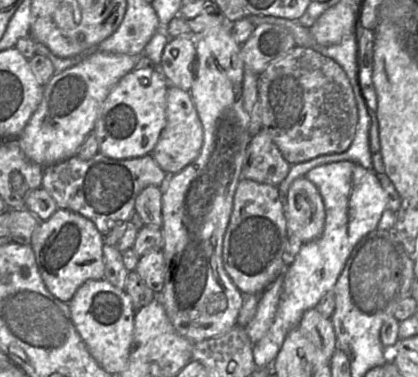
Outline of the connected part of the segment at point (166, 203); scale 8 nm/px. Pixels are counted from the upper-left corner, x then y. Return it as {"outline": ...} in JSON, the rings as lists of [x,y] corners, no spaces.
{"outline":[[[221,25],[207,30],[204,34],[194,35],[196,42],[196,61],[193,64],[195,75],[194,82],[190,89],[190,94],[197,109],[200,121],[203,126],[203,145],[198,157],[180,172],[168,177],[163,188],[162,198],[162,233],[163,233],[163,254],[165,259],[165,280],[161,293],[157,297],[161,301],[168,318],[178,334],[190,340],[192,343],[198,343],[205,339],[219,336],[237,325],[239,311],[243,304],[243,294],[239,291],[227,274],[223,265],[223,239],[229,224],[230,216],[233,210],[234,195],[241,180],[241,171],[244,165],[246,151],[252,139],[250,133],[250,119],[243,107],[243,80],[245,73],[245,64],[241,56],[241,45],[239,45],[232,36],[230,25]]]}

